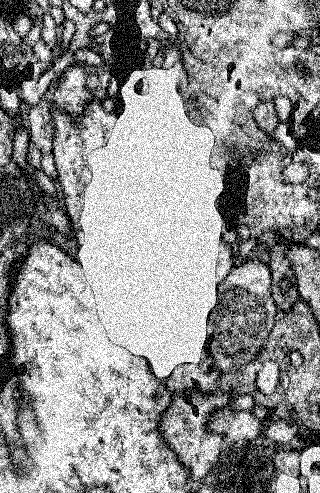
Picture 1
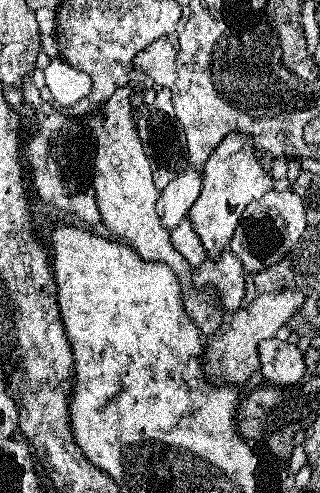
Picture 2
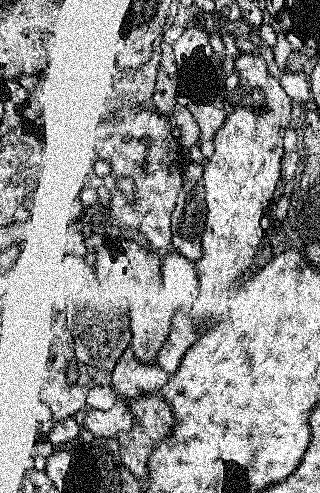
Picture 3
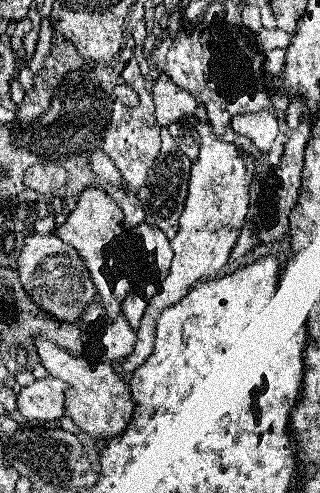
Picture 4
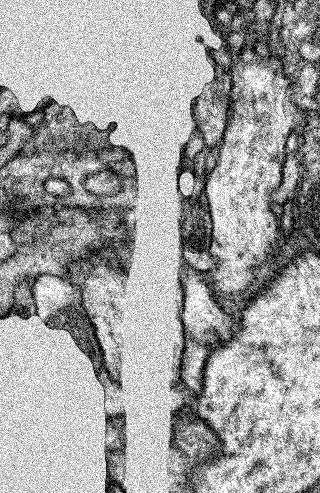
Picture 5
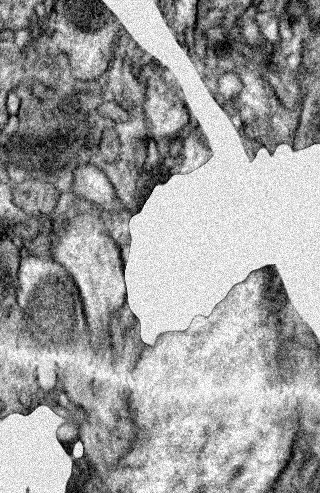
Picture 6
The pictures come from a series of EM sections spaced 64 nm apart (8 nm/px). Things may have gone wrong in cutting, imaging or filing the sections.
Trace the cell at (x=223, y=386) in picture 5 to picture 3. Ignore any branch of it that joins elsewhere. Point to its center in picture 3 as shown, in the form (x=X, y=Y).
(x=245, y=385)

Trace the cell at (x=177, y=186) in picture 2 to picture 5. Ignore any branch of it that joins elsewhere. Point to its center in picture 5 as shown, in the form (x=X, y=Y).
(x=203, y=320)

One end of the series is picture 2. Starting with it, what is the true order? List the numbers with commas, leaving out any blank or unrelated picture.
2, 4, 6, 1, 3, 5

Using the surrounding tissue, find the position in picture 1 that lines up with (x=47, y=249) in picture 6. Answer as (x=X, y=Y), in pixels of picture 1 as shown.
(x=242, y=253)

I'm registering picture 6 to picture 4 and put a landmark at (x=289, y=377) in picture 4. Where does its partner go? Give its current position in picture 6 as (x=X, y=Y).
(x=252, y=372)

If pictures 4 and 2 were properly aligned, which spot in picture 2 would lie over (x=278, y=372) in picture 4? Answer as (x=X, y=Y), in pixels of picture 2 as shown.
(x=75, y=307)

